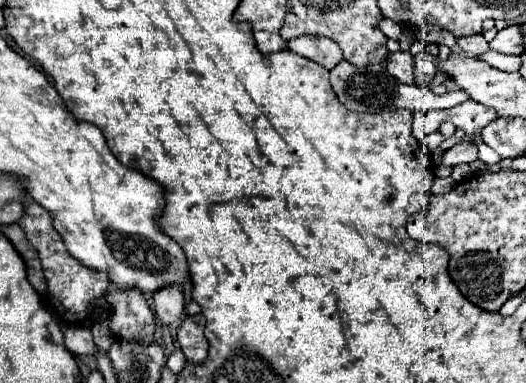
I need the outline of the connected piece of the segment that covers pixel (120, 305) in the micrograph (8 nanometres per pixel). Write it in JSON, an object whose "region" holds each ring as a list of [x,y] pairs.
{"region":[[[112,290],[106,294],[112,308],[110,330],[118,340],[138,340],[150,344],[154,336],[154,314],[140,290]]]}

